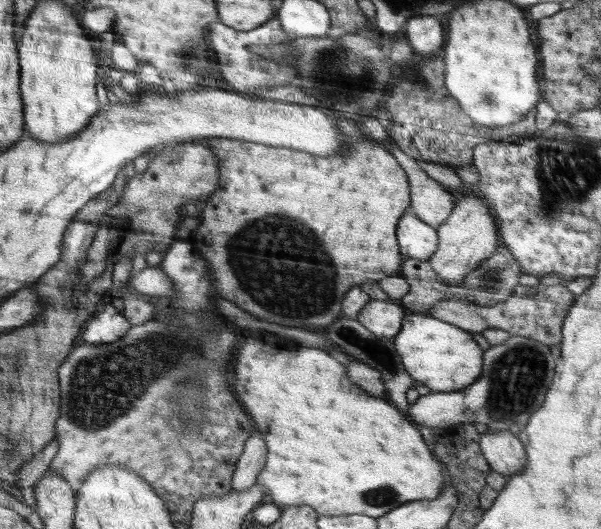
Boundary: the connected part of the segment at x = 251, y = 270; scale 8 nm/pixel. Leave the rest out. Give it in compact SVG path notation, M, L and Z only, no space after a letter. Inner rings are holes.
M207 137L207 147L215 147L213 153L219 157L219 189L215 191L215 197L205 201L202 217L193 233L193 239L189 239L193 250L197 252L210 267L211 287L219 293L223 299L239 305L239 309L251 313L257 319L269 321L269 323L291 323L285 327L307 327L311 325L325 325L335 321L340 315L341 297L355 285L361 285L365 281L379 281L387 277L399 274L401 264L405 257L400 252L397 235L397 223L401 216L408 211L410 204L410 185L406 171L397 163L395 156L388 149L383 148L369 137L362 143L347 143L343 148L343 155L335 157L323 157L311 155L307 152L299 152L295 149L280 146L267 146L242 140L226 139L223 137Z

